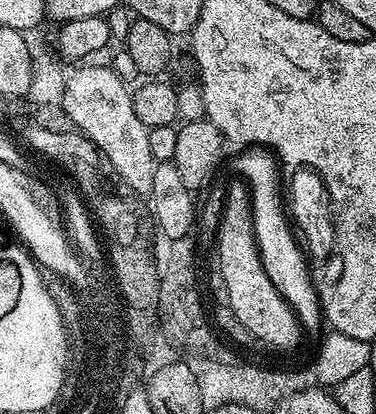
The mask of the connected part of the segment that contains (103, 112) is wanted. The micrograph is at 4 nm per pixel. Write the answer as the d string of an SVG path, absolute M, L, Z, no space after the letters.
M97 63L82 64L74 68L77 70L73 74L70 72L66 76L65 94L60 106L77 124L78 130L82 134L85 132L97 144L96 152L109 161L120 184L132 189L134 194L148 195L155 179L149 130L143 123L139 123L139 115L135 115L130 86L108 64L93 64Z

